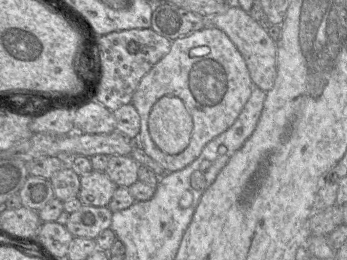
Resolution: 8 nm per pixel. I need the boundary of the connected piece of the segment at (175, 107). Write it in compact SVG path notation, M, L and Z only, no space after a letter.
M165 95L152 106L149 131L154 144L163 153L177 155L190 143L193 119L179 97Z

